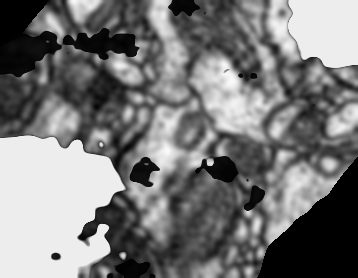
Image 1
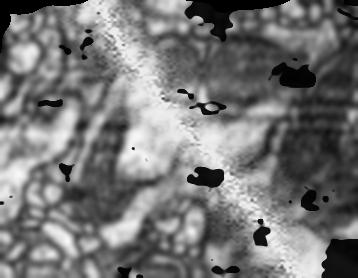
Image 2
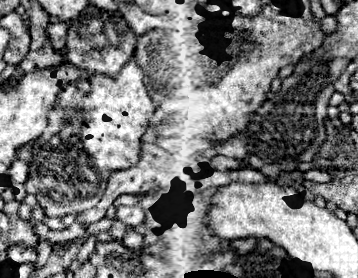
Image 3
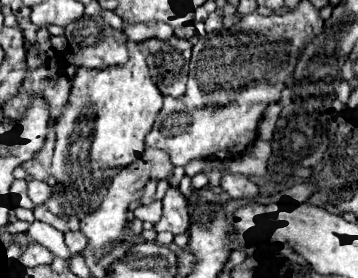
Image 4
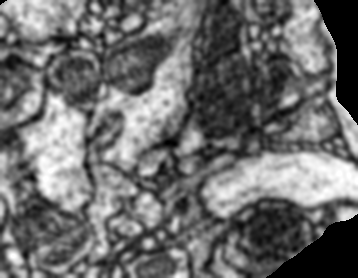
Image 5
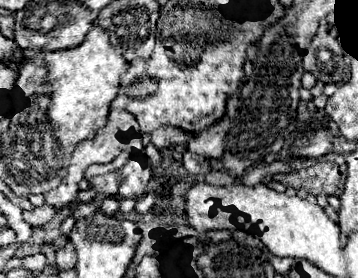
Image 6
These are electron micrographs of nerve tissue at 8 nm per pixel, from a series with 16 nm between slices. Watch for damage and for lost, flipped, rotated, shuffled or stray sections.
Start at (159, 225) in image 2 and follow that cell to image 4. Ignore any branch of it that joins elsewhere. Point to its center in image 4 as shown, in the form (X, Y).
(153, 213)

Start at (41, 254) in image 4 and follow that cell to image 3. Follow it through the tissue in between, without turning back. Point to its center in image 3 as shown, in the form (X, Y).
(17, 255)

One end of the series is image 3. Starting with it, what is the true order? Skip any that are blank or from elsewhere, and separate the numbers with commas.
3, 5, 6, 1, 2, 4

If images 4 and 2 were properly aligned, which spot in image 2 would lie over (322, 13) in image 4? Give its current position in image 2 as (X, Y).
(343, 30)

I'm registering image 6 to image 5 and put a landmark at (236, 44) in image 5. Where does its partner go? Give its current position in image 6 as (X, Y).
(287, 83)

